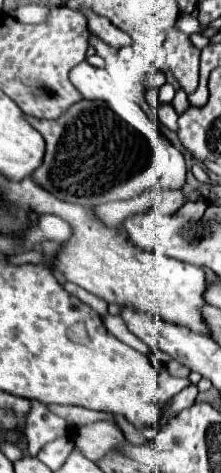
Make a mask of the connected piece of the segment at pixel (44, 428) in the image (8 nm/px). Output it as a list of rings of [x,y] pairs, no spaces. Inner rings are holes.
[[[32,399],[32,409],[28,417],[24,417],[24,435],[28,439],[28,451],[32,457],[38,455],[38,451],[58,437],[64,437],[68,433],[68,425],[58,415],[50,413],[48,407],[40,401]]]

